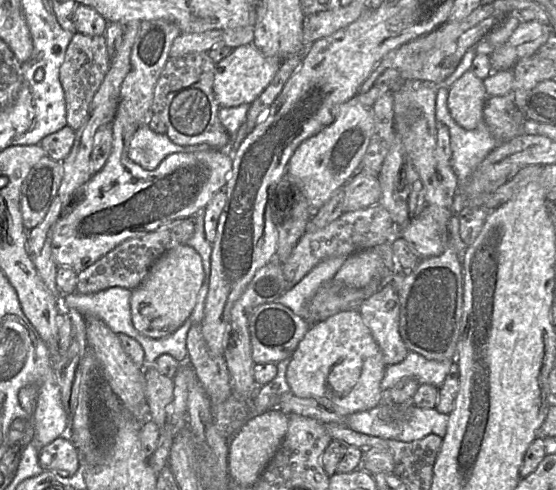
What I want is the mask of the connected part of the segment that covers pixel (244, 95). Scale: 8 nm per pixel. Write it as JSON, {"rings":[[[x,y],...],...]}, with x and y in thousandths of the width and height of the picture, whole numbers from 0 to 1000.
{"rings":[[[455,90],[432,94],[388,131],[383,186],[396,218],[450,214],[486,171],[507,120],[478,116]]]}

